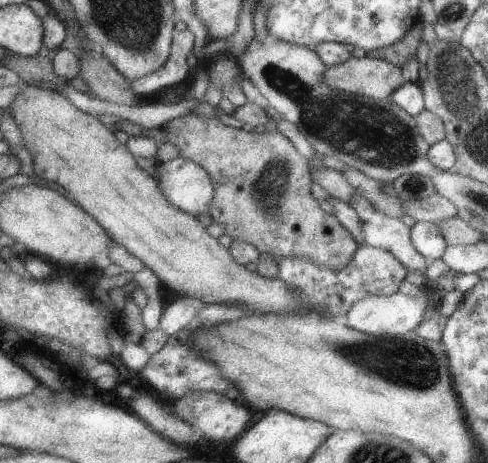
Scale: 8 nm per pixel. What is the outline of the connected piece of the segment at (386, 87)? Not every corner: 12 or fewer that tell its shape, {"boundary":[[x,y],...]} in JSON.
{"boundary":[[350,56],[325,67],[329,88],[375,100],[406,82],[383,59]]}

